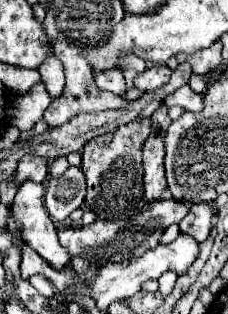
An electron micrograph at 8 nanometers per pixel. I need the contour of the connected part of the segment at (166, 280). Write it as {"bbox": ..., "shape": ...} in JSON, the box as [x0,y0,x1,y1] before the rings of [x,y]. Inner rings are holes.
{"bbox":[158,271,178,296],"shape":[[[167,271],[158,279],[158,283],[160,286],[159,291],[165,296],[165,294],[169,294],[173,289],[175,284],[175,280],[177,280],[178,275],[173,271]]]}

